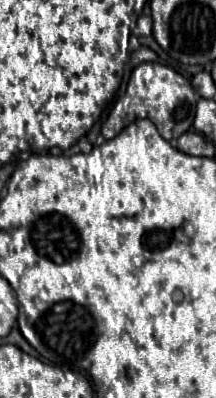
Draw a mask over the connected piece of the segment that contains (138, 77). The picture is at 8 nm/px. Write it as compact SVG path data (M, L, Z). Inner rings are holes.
M149 62L149 64L139 64L133 70L130 79L125 94L117 100L102 126L101 134L106 140L114 138L131 122L144 118L151 120L157 126L159 134L167 142L175 142L181 134L191 130L197 96L187 78L183 78L169 66Z

